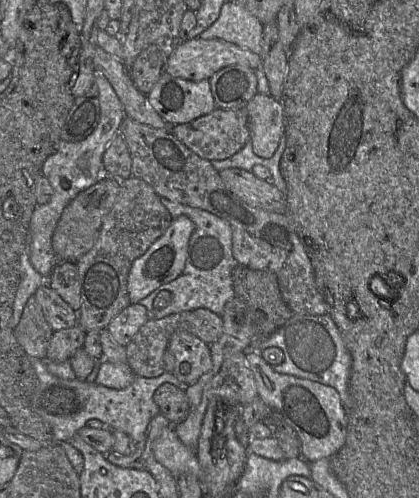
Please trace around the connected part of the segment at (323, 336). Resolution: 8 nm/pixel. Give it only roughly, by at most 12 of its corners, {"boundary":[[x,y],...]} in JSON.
{"boundary":[[294,313],[249,350],[276,372],[335,388],[349,412],[352,359],[328,314]]}

